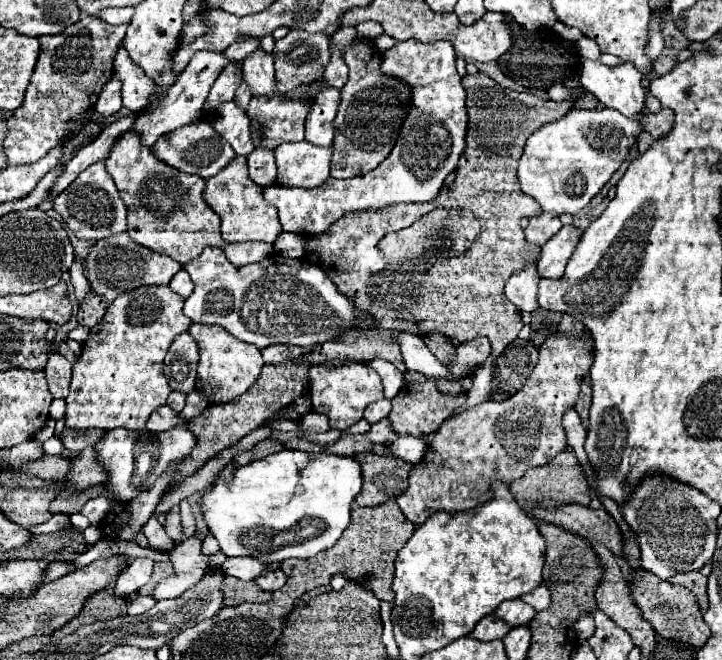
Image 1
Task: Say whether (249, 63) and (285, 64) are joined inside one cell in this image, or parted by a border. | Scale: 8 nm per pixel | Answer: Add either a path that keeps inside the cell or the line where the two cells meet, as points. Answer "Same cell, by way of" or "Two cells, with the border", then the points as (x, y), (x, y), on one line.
Two cells, with the border (272, 52), (274, 56), (276, 87), (278, 88), (278, 91), (280, 93)

